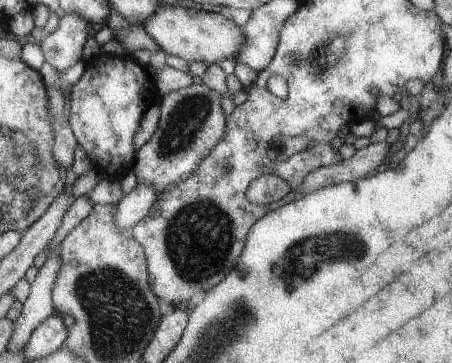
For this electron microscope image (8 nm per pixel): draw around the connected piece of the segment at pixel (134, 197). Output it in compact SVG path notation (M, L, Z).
M151 183L138 184L118 203L115 225L118 229L132 228L150 213L150 207L157 200L157 191Z

